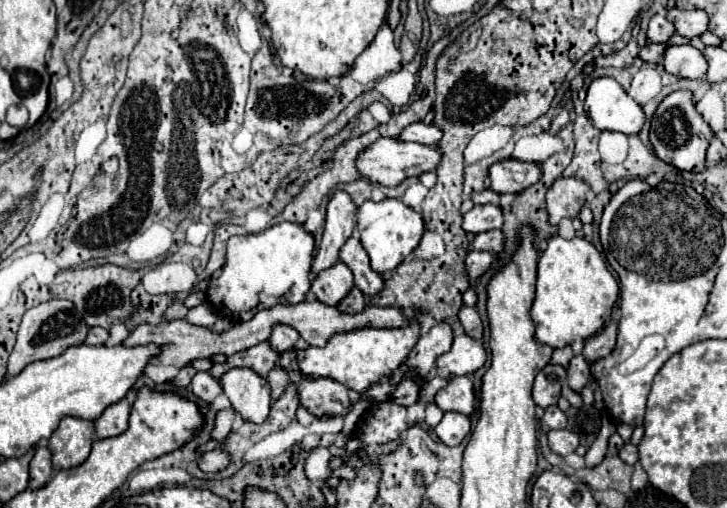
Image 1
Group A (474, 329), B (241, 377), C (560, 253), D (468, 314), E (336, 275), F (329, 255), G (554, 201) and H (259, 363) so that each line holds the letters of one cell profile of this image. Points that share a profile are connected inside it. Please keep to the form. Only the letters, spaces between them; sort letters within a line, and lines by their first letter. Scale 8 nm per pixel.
A D
B
C
E
F
G
H

